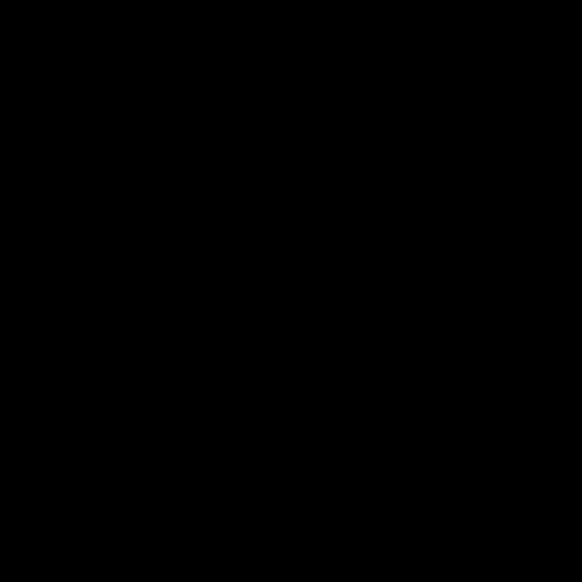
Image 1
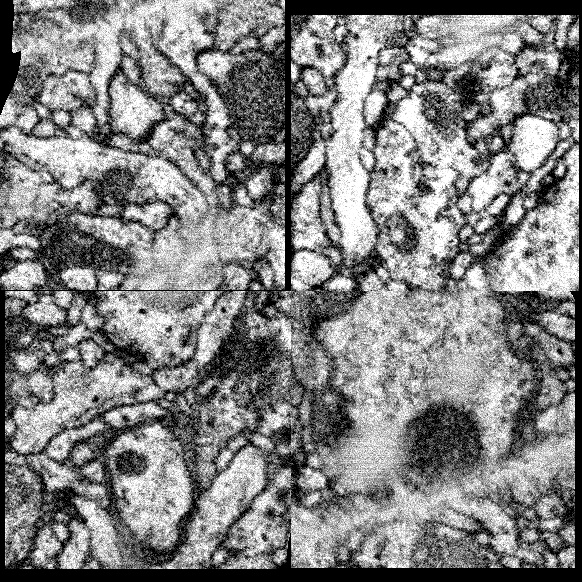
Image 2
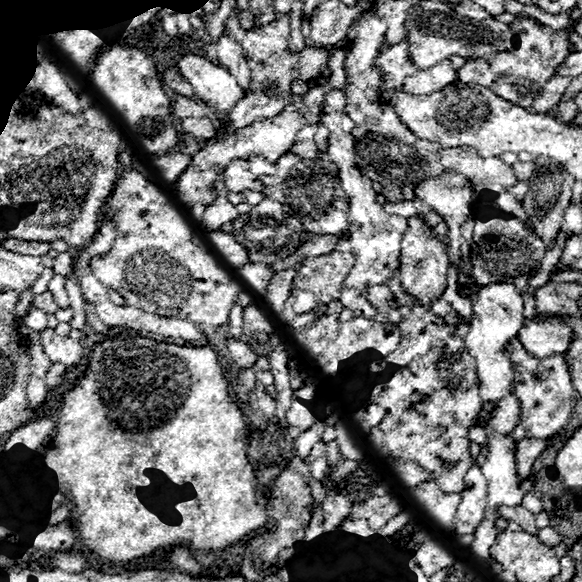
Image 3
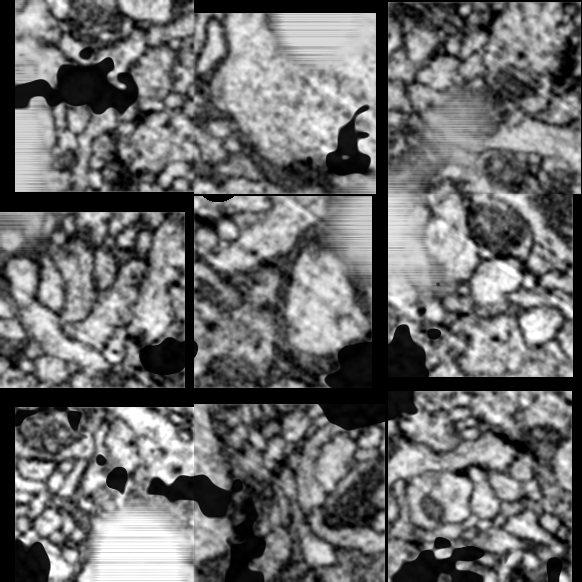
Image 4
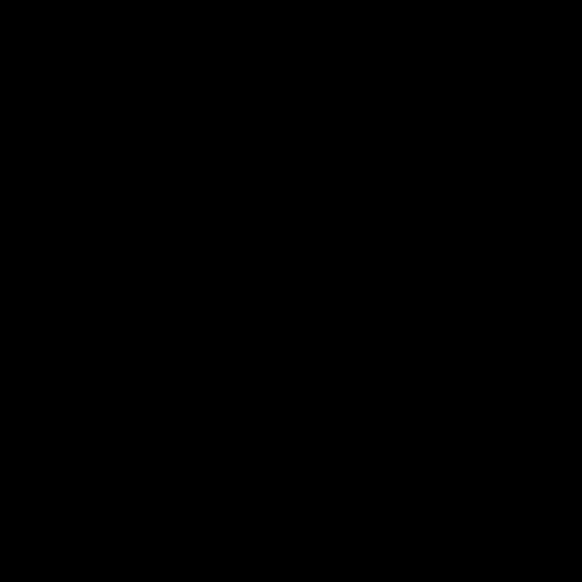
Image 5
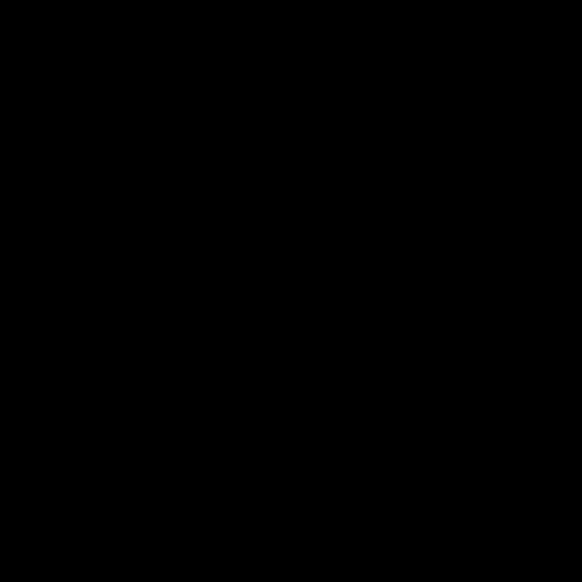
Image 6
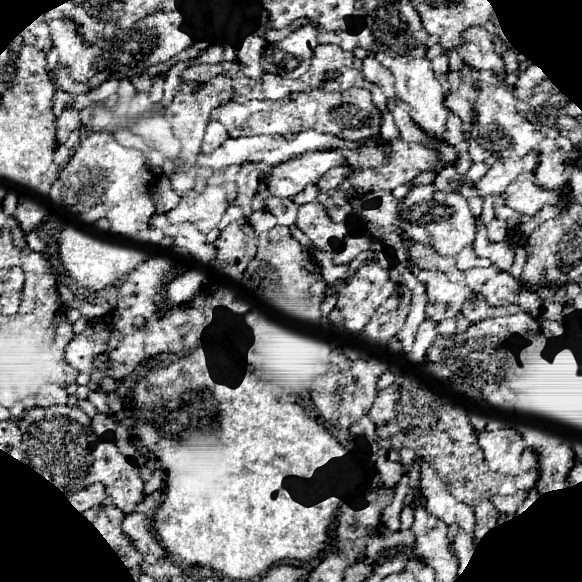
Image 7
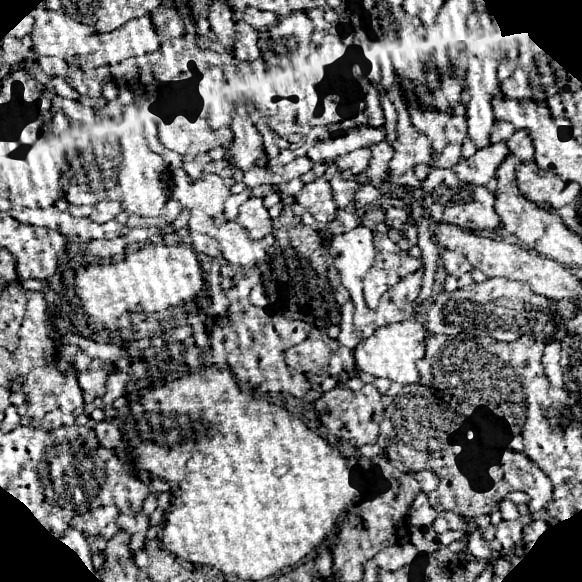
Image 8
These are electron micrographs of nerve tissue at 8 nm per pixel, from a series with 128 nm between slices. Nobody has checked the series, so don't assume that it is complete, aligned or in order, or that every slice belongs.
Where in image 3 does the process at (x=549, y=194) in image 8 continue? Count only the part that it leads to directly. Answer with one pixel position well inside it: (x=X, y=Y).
(x=552, y=338)

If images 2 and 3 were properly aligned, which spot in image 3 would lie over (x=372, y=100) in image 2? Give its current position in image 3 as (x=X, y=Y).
(x=472, y=514)

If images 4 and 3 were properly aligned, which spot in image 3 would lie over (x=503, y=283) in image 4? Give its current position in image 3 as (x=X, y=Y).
(x=503, y=303)

